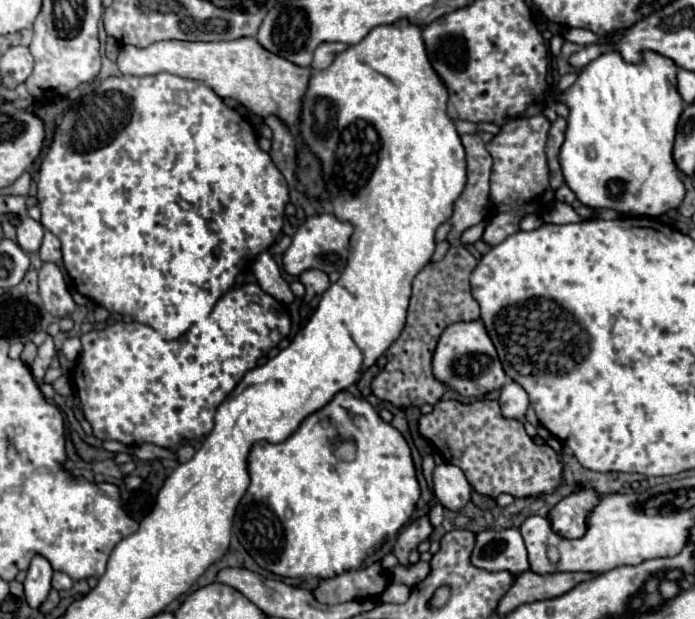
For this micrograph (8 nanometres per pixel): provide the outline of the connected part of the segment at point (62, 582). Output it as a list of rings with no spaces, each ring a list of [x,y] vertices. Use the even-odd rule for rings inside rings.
[[[54,572],[54,578],[52,578],[52,586],[56,588],[56,590],[68,590],[68,588],[72,588],[72,578],[68,576],[68,574],[64,574],[64,572]]]

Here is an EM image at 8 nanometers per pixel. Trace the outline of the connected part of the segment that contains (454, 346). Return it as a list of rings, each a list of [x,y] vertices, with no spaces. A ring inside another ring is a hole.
[[[480,320],[456,322],[442,332],[434,350],[432,372],[438,382],[442,382],[450,390],[456,390],[460,396],[480,396],[492,390],[500,390],[506,384],[506,374],[498,360],[496,348]]]

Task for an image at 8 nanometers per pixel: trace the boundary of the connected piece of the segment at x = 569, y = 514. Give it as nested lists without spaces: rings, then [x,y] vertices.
[[[580,488],[562,498],[548,514],[550,528],[562,538],[582,538],[586,534],[588,514],[596,508],[600,494],[594,488]]]

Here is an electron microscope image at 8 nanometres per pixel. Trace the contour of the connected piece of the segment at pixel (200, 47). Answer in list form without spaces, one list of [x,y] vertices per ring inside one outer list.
[[[238,38],[228,42],[184,42],[184,40],[160,40],[146,48],[122,46],[116,58],[116,66],[122,74],[148,76],[148,74],[176,74],[182,78],[194,78],[206,82],[218,96],[234,98],[254,114],[266,118],[270,114],[280,116],[288,126],[298,128],[300,98],[306,92],[310,70],[288,62],[262,48],[254,38]]]

